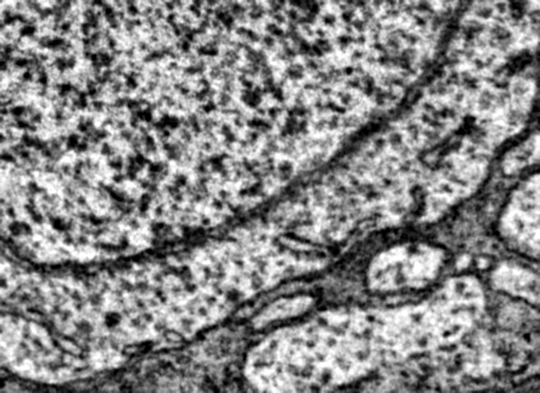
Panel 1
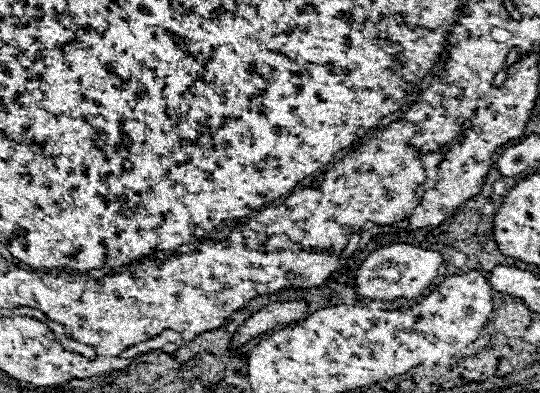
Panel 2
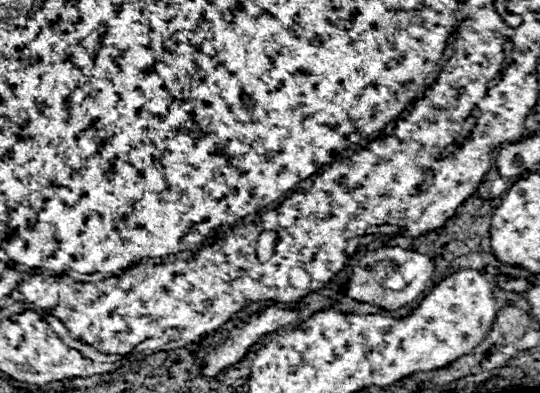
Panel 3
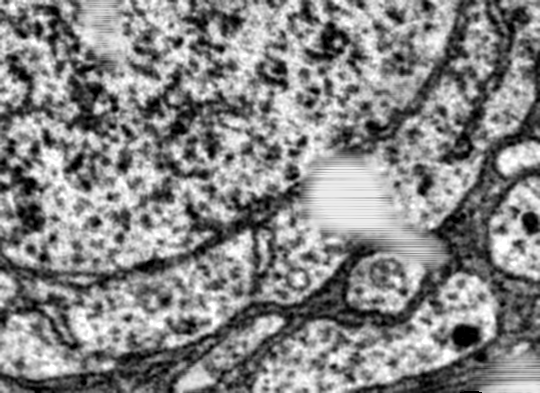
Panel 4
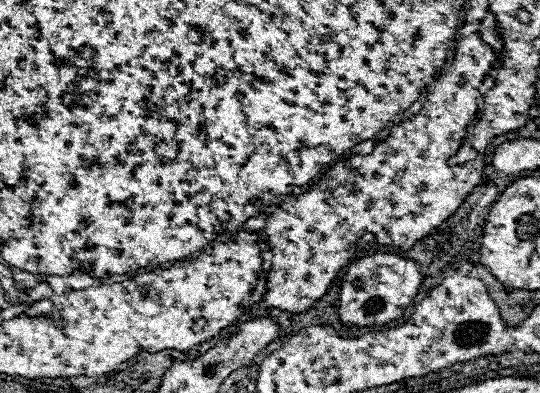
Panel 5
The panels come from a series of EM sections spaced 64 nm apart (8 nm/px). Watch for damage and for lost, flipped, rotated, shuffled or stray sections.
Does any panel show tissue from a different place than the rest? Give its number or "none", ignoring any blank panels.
none

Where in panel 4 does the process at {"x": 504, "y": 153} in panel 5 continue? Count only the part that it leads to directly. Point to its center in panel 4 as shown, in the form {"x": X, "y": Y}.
{"x": 529, "y": 154}

